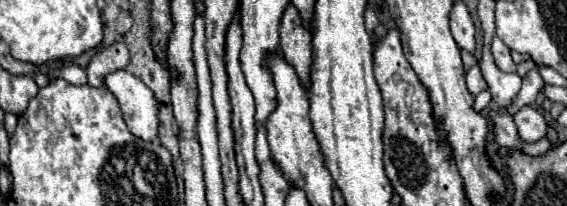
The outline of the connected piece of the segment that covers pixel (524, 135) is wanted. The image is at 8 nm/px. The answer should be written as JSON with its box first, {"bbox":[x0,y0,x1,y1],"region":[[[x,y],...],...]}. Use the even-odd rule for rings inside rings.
{"bbox":[514,106,548,142],"region":[[[524,106],[514,114],[514,122],[518,126],[518,134],[524,142],[538,142],[546,136],[548,122],[546,118],[534,110],[532,106]]]}

